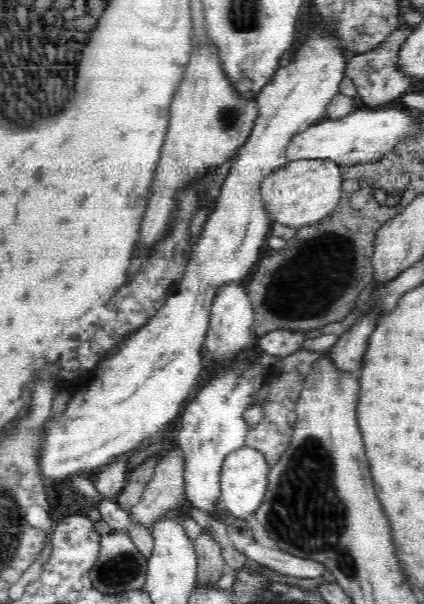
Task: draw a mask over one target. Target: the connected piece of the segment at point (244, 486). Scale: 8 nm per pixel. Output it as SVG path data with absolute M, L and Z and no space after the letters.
M246 445L226 455L220 475L219 501L224 503L223 509L230 511L231 520L236 517L245 518L247 515L252 515L262 505L268 487L269 468L266 457L257 449Z

